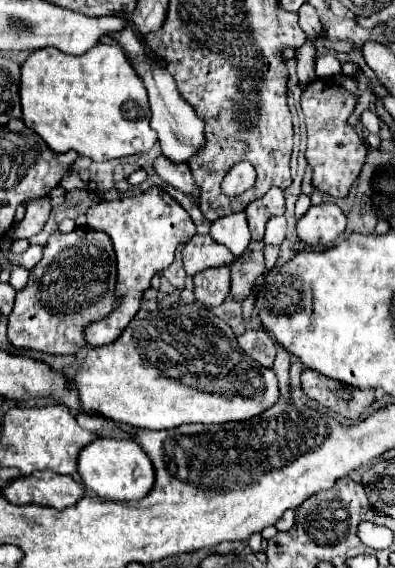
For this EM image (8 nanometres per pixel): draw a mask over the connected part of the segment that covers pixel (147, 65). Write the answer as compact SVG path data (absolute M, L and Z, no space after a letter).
M131 28L125 30L125 34L113 34L113 38L129 54L133 68L137 70L143 84L147 86L149 106L151 106L151 128L159 134L159 144L161 144L163 154L169 156L169 160L173 160L173 162L187 162L187 158L197 154L197 150L203 146L205 122L201 118L197 118L195 110L181 98L181 94L177 92L177 86L173 82L173 76L167 74L165 68L155 58L151 58L149 48L135 36L135 32Z

